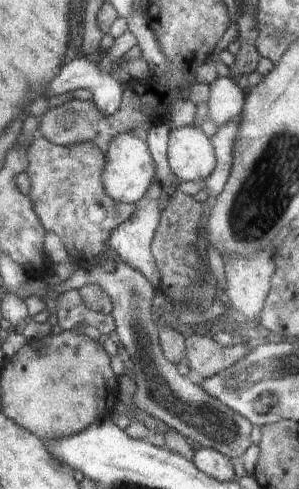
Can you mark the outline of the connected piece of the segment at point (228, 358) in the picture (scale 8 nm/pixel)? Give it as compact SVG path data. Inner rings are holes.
M191 334L184 340L184 346L186 347L185 362L188 364L188 368L193 372L198 372L204 379L211 378L211 376L215 376L215 374L234 366L239 360L243 360L243 356L247 354L245 346L223 347L214 338L199 336L199 334Z

